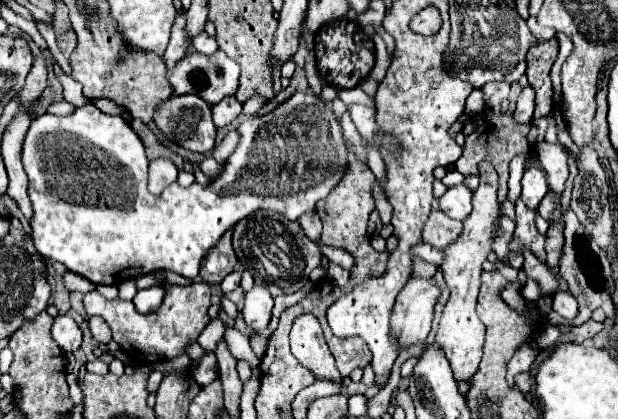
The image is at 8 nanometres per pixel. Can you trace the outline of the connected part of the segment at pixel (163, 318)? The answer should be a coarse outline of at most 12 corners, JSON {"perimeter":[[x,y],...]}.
{"perimeter":[[205,282],[173,286],[139,314],[129,300],[87,292],[123,352],[173,359],[209,324]]}

